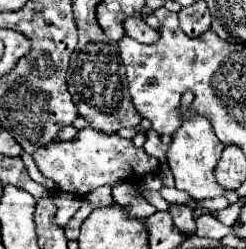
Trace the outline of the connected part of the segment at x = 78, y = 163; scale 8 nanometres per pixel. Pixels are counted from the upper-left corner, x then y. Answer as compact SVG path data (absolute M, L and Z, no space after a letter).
M91 126L79 130L73 140L55 142L45 148L39 148L33 154L33 160L39 168L39 172L45 178L55 182L57 190L73 192L75 196L83 196L97 186L111 186L113 188L119 182L141 180L143 176L159 170L159 160L149 156L143 148L133 146L131 140L121 138L117 134L97 132Z

